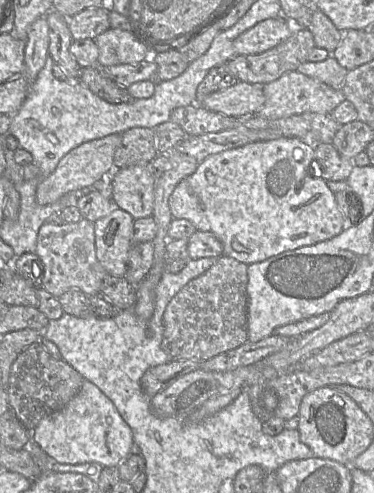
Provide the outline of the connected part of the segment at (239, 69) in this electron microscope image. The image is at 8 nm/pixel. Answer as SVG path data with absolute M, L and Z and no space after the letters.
M295 28L293 34L276 47L260 54L237 55L226 65L238 81L267 84L308 61L308 54L314 47L311 31Z

